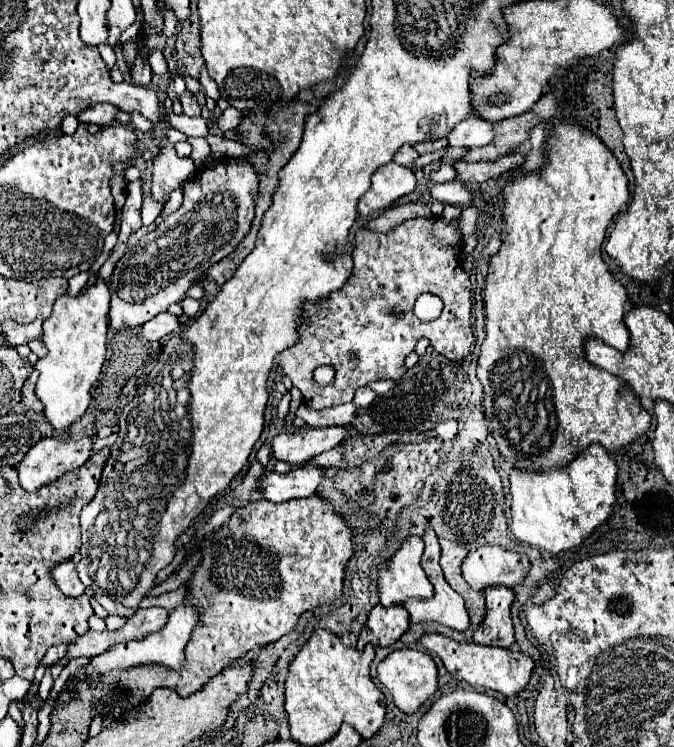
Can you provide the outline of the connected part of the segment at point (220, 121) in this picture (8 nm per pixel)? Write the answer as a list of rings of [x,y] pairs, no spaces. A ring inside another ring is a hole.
[[[227,107],[227,109],[217,117],[217,127],[219,127],[221,131],[229,131],[229,129],[237,127],[237,123],[239,123],[241,119],[243,119],[243,117],[241,117],[241,113],[239,113],[235,107]]]

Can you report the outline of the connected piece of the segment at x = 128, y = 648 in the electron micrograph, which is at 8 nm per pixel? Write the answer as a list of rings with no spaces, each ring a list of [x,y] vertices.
[[[177,607],[175,611],[171,611],[169,619],[167,619],[167,625],[157,631],[157,633],[151,633],[147,635],[145,639],[141,641],[129,641],[129,643],[121,643],[121,645],[115,645],[111,647],[109,651],[97,655],[91,659],[91,663],[77,673],[77,677],[81,679],[83,675],[87,677],[97,677],[101,673],[107,673],[107,671],[113,671],[113,669],[127,669],[127,667],[135,667],[135,665],[151,665],[151,663],[163,663],[167,667],[173,667],[173,669],[181,669],[183,663],[185,663],[185,645],[189,641],[189,635],[193,631],[193,627],[199,623],[199,609],[195,607]]]

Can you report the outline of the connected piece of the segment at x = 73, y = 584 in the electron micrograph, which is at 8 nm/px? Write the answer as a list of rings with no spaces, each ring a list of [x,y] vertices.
[[[69,559],[63,561],[63,563],[57,563],[51,569],[51,579],[69,597],[79,597],[79,595],[85,593],[85,585],[79,581],[77,571],[75,571],[75,565]]]

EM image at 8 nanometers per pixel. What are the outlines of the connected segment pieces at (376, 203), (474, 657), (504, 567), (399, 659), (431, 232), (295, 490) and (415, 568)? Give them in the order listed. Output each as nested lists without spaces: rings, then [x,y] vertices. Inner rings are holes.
[[[391,161],[373,173],[371,189],[359,199],[357,213],[361,217],[377,215],[399,197],[411,193],[413,189],[415,189],[415,173],[409,167]]]
[[[425,633],[421,637],[421,643],[427,651],[435,653],[443,661],[443,665],[453,677],[473,687],[499,691],[507,697],[517,695],[529,683],[529,677],[533,671],[533,659],[521,651],[487,647],[487,645],[477,645],[477,643],[455,643],[453,639],[447,639],[445,635],[439,635],[439,633]]]
[[[483,545],[471,551],[461,563],[463,579],[477,591],[483,591],[489,585],[513,587],[525,579],[529,567],[527,555],[497,545]]]
[[[393,649],[379,665],[377,665],[379,681],[391,691],[395,705],[403,713],[415,713],[427,699],[431,699],[437,691],[437,667],[435,661],[415,649]]]
[[[441,217],[431,219],[411,219],[395,227],[395,231],[375,233],[359,229],[355,235],[353,249],[353,273],[351,279],[339,289],[321,299],[319,303],[303,303],[303,319],[299,323],[299,341],[277,355],[277,363],[283,373],[291,377],[293,385],[303,393],[305,405],[321,411],[335,407],[353,399],[355,391],[369,381],[377,379],[401,379],[405,375],[405,357],[413,351],[421,337],[427,337],[437,353],[447,359],[461,359],[469,353],[473,343],[471,333],[471,281],[461,267],[461,235],[455,221],[445,221]],[[421,293],[439,295],[443,301],[443,313],[437,321],[423,323],[413,315],[413,303]],[[319,365],[331,365],[335,369],[335,381],[329,385],[319,385],[313,379],[313,371]]]
[[[313,465],[295,467],[281,475],[267,471],[259,479],[259,489],[265,499],[275,503],[297,499],[297,497],[311,497],[317,493],[321,475],[323,475],[323,469]]]
[[[409,535],[403,539],[395,555],[379,565],[377,593],[383,607],[401,605],[405,599],[429,599],[433,597],[433,587],[421,567],[423,539]]]

